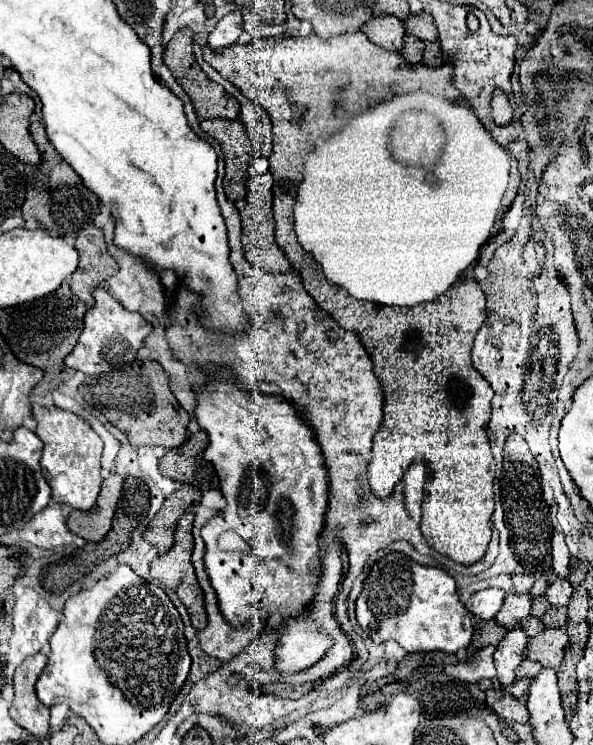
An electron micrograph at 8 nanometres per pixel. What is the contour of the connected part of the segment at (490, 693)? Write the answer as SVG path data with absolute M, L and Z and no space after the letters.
M487 690L487 706L505 722L527 724L529 712L525 708L525 702L527 702L527 696L517 700L505 690Z

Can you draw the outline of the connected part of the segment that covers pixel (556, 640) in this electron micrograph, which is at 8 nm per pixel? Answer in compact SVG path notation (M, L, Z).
M549 628L539 632L535 638L529 638L525 656L529 660L541 662L541 666L557 668L563 660L563 650L567 646L567 632L563 628Z

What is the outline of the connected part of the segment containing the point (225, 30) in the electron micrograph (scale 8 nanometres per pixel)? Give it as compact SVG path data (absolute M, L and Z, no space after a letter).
M235 10L235 12L229 12L225 18L221 18L215 26L215 30L209 34L209 46L213 50L221 50L221 48L227 48L231 44L237 42L237 38L241 36L243 32L243 18L241 18L241 12Z

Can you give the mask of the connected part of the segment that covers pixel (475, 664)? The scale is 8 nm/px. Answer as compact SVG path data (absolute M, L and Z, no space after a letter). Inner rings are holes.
M487 646L479 650L475 656L471 656L467 662L461 662L457 666L445 666L443 672L463 680L463 682L479 682L483 678L495 680L495 666L493 666L493 646Z

